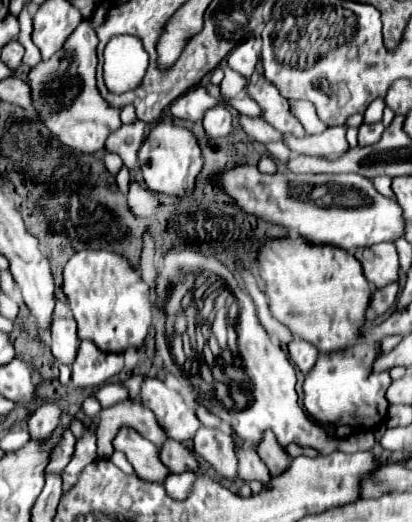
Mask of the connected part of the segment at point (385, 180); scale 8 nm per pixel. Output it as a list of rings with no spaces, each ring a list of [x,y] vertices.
[[[379,176],[373,179],[373,183],[375,189],[377,189],[381,195],[385,195],[385,197],[395,197],[395,195],[393,195],[393,189],[391,188],[391,178]]]

